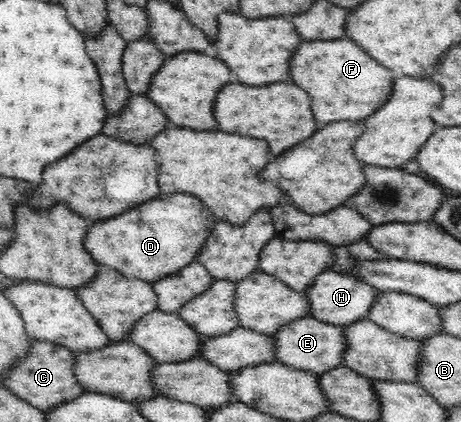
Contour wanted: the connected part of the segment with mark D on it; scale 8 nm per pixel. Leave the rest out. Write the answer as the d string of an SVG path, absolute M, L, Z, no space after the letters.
M190 193L160 194L111 218L92 221L83 246L100 266L152 283L196 260L216 220L210 208Z

